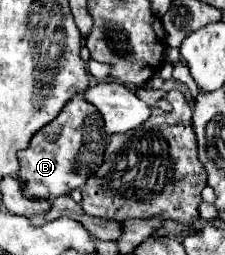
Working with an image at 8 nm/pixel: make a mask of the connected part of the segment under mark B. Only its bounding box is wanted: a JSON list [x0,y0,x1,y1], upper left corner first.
[17,94,109,200]

